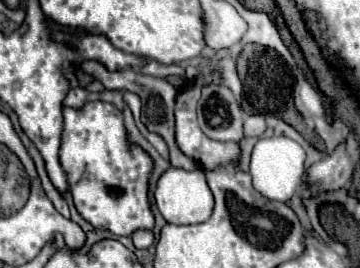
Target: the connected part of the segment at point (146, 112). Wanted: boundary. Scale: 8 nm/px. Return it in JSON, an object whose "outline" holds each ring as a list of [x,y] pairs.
{"outline":[[[85,60],[81,62],[81,68],[85,72],[89,72],[91,76],[95,76],[107,90],[131,90],[135,94],[141,96],[143,100],[143,112],[141,112],[141,122],[149,128],[149,132],[155,132],[159,134],[165,144],[169,146],[169,160],[171,160],[171,166],[175,168],[185,168],[185,170],[195,170],[199,168],[195,160],[187,158],[177,146],[175,146],[175,118],[173,118],[173,106],[175,106],[175,96],[177,96],[177,90],[163,78],[155,78],[155,76],[145,76],[141,72],[137,72],[137,68],[127,68],[127,70],[117,70],[117,72],[109,72],[105,70],[105,66],[97,60]]]}

